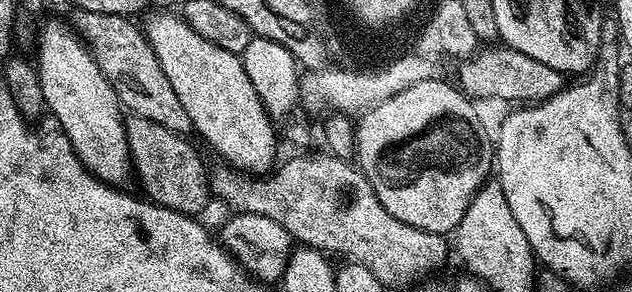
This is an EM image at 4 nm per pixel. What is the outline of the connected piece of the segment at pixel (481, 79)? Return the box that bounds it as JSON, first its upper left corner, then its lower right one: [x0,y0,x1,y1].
[456,43,566,103]

